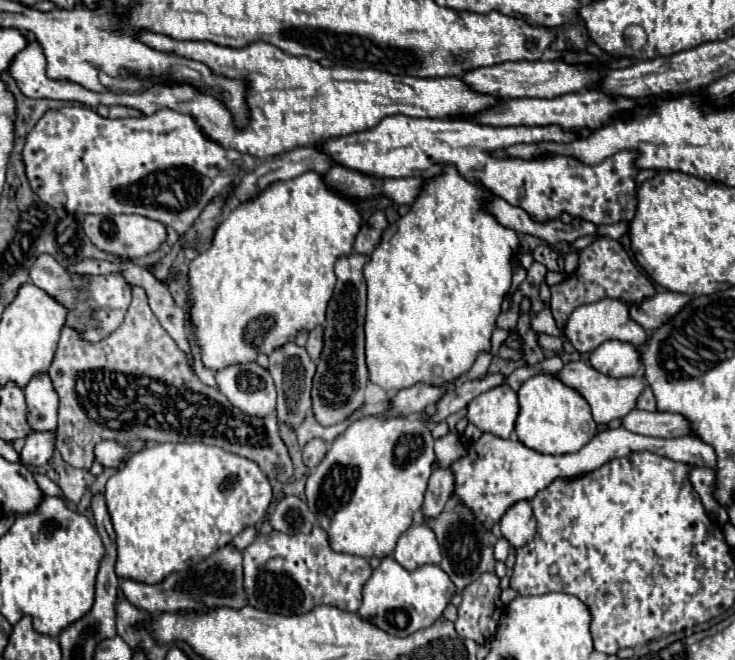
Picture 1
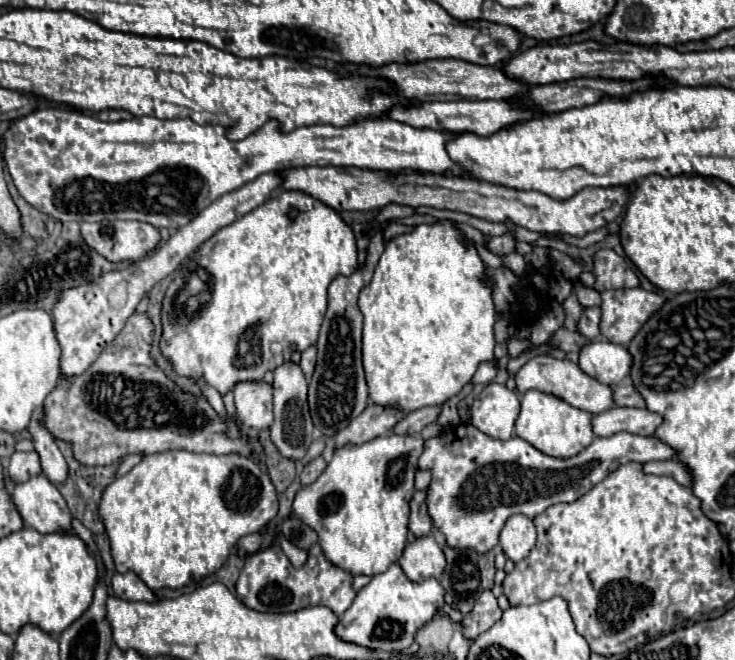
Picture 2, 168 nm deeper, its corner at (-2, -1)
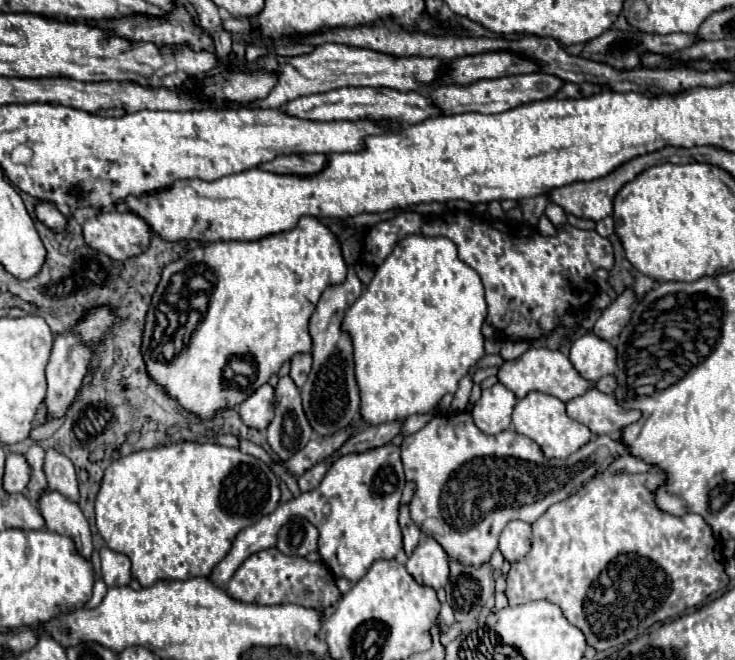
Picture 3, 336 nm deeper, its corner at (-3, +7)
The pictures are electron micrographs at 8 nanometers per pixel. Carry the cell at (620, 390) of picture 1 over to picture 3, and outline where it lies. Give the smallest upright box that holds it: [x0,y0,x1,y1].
[497,346,593,402]

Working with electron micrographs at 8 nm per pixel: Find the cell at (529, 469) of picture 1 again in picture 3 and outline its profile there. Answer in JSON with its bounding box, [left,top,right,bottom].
[401,412,629,564]

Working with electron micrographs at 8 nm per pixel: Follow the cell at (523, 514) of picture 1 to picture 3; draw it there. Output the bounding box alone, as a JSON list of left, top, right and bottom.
[499,520,531,562]

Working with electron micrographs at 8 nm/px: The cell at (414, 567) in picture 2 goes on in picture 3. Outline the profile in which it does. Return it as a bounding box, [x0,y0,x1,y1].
[405,536,449,590]

